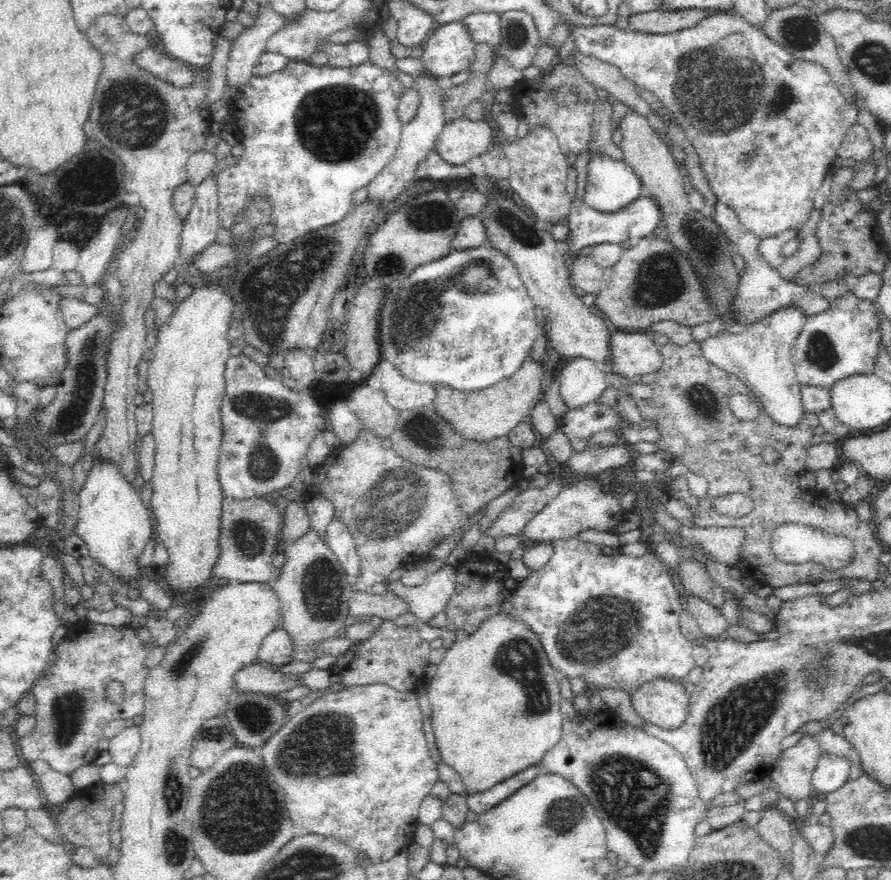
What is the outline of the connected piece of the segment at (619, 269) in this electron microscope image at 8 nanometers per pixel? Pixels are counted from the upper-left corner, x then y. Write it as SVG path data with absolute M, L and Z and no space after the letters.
M653 235L638 239L635 246L626 246L620 260L610 268L603 269L602 287L594 300L594 306L610 320L618 331L645 332L656 323L673 321L686 327L698 326L714 321L718 315L706 297L698 273L688 262L686 255L672 246L666 239Z

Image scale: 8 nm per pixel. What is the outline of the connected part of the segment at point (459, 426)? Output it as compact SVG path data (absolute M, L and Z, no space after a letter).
M530 357L510 379L502 380L490 388L476 390L474 394L462 394L449 386L436 386L436 412L451 424L451 428L464 439L470 441L494 441L501 437L509 437L509 433L522 420L529 420L531 410L544 400L541 380L544 375L541 362L533 362Z

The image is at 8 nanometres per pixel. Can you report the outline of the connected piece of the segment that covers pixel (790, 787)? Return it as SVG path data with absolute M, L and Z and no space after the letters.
M803 735L799 742L780 753L780 756L773 762L770 777L772 777L775 785L778 787L780 794L788 801L793 803L800 798L813 798L814 791L811 786L811 780L817 765L818 758L823 752L818 748L818 736Z

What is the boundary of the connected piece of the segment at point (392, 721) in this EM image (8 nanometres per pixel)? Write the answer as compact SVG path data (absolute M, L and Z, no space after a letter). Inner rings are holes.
M368 684L366 686L349 686L340 691L324 690L314 695L311 704L286 720L280 730L273 734L259 749L259 753L266 764L266 768L274 774L284 792L286 809L294 826L295 836L304 834L319 834L322 837L332 837L346 844L354 853L368 857L372 863L386 863L400 854L404 848L414 843L414 831L418 826L418 816L421 803L430 795L434 784L439 778L437 765L430 756L430 748L424 737L422 727L423 715L418 704L416 691L396 688L387 684ZM316 766L316 774L302 774Z

